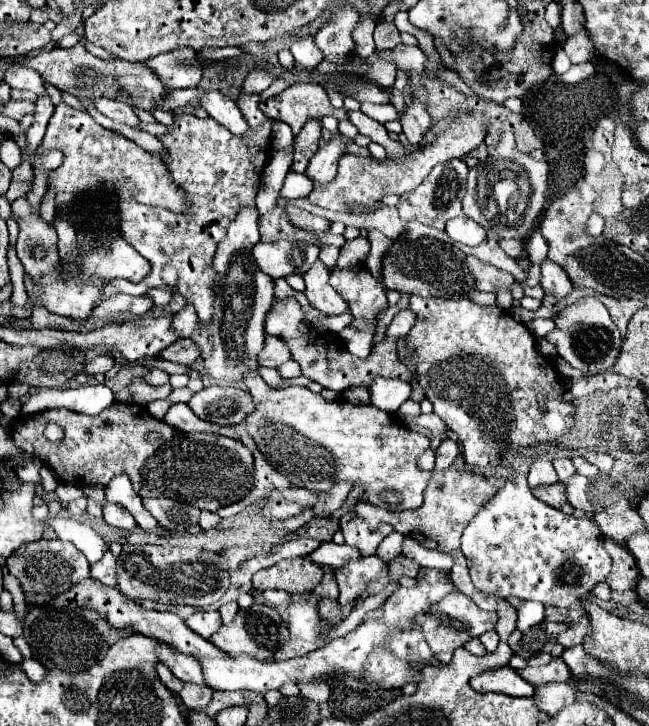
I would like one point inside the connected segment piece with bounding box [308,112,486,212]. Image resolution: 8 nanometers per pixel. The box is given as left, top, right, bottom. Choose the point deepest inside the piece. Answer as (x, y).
(360, 181)

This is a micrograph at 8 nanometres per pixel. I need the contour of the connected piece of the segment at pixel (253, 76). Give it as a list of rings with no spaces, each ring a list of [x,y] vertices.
[[[250,70],[248,76],[244,78],[240,94],[260,94],[262,90],[266,90],[270,86],[272,80],[274,78],[268,78],[268,74],[264,74],[264,70]]]

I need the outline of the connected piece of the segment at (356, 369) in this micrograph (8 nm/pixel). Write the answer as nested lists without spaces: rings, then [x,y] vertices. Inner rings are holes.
[[[304,306],[302,310],[304,310],[304,314],[306,314],[308,322],[312,324],[312,332],[310,332],[310,334],[306,334],[306,336],[302,336],[302,338],[298,338],[298,340],[288,340],[288,346],[290,346],[290,350],[292,350],[294,360],[302,366],[302,374],[304,374],[304,376],[308,376],[308,378],[316,380],[318,384],[322,384],[324,388],[330,388],[330,390],[336,390],[336,392],[342,392],[342,390],[346,390],[348,386],[360,386],[360,384],[368,386],[368,384],[370,384],[376,376],[384,376],[384,378],[400,378],[400,380],[410,382],[410,370],[402,364],[402,360],[400,360],[400,358],[398,358],[398,354],[396,354],[396,340],[384,340],[384,342],[376,344],[376,346],[372,348],[370,356],[368,356],[368,358],[364,358],[364,360],[360,360],[360,358],[352,356],[348,350],[342,350],[342,344],[340,344],[338,336],[330,334],[328,330],[324,330],[324,328],[320,326],[318,318],[320,318],[320,316],[324,316],[324,314],[316,312],[312,306]]]

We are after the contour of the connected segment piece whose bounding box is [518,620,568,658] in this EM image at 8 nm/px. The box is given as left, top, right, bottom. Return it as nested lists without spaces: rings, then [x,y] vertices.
[[[540,622],[532,628],[528,628],[524,634],[522,634],[522,650],[518,652],[522,658],[532,658],[532,656],[538,656],[546,644],[552,644],[556,642],[556,636],[558,632],[564,632],[568,628],[568,624],[556,624],[556,622]]]

